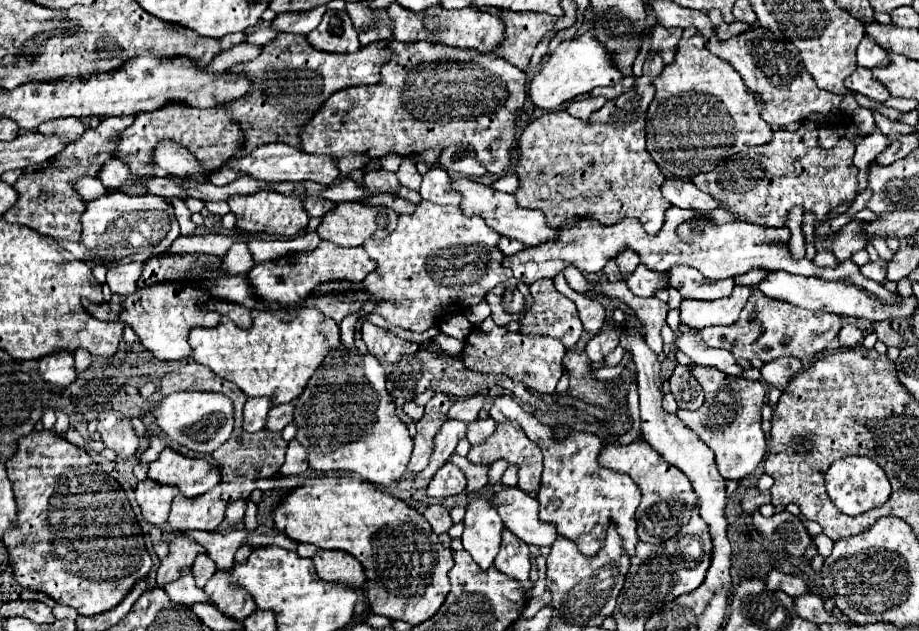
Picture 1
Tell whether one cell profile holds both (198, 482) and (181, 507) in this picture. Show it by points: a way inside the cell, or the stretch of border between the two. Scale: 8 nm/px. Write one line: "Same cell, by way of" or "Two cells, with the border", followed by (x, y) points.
Two cells, with the border (179, 493), (182, 493), (186, 498), (197, 498), (220, 486)

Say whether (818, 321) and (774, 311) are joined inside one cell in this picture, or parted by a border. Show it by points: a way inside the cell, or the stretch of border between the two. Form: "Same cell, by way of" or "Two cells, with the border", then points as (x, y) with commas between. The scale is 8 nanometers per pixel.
Same cell, by way of (806, 326)

